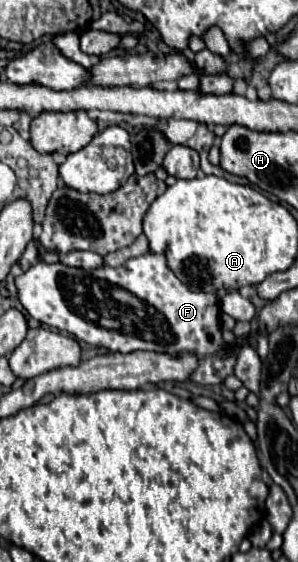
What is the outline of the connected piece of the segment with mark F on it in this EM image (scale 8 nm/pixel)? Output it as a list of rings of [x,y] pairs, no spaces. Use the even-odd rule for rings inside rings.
[[[146,252],[120,268],[68,268],[38,262],[16,278],[18,298],[32,318],[110,352],[154,350],[162,354],[196,354],[198,368],[190,380],[212,386],[234,374],[238,350],[222,338],[220,302],[214,292],[192,292],[166,266],[166,254]]]

